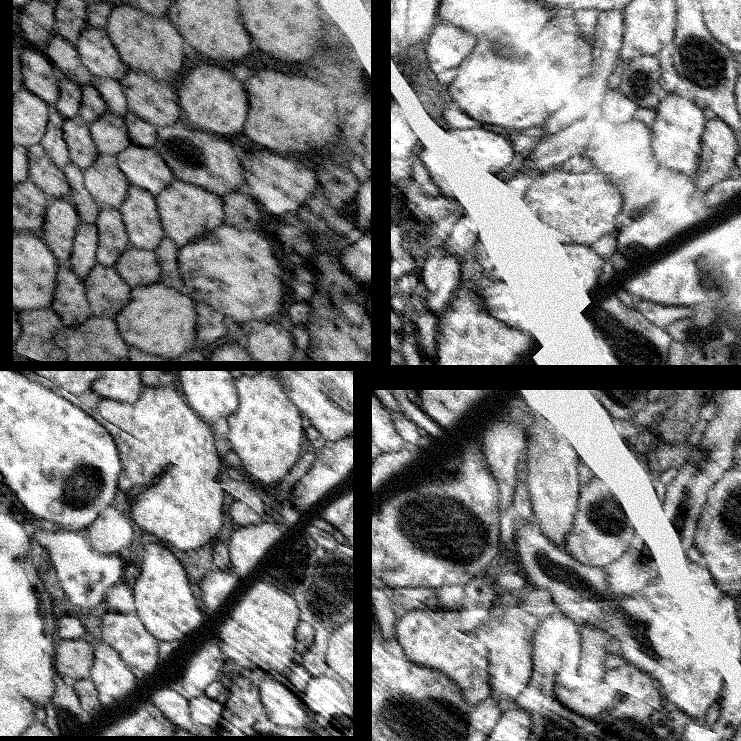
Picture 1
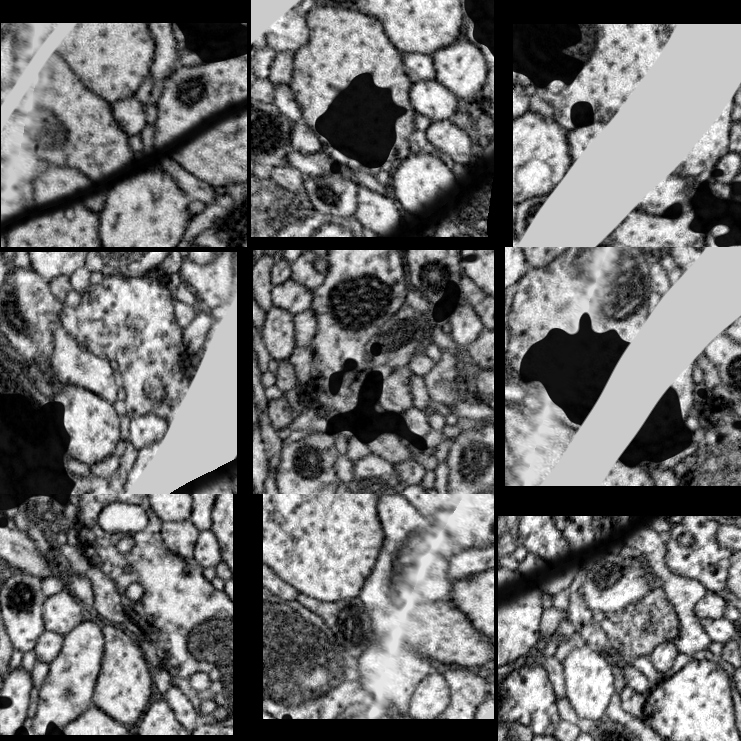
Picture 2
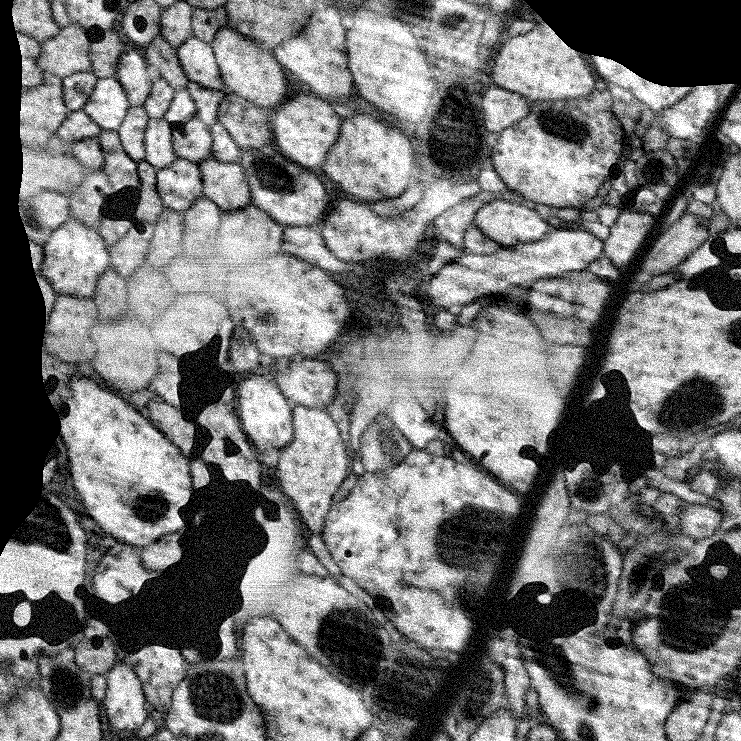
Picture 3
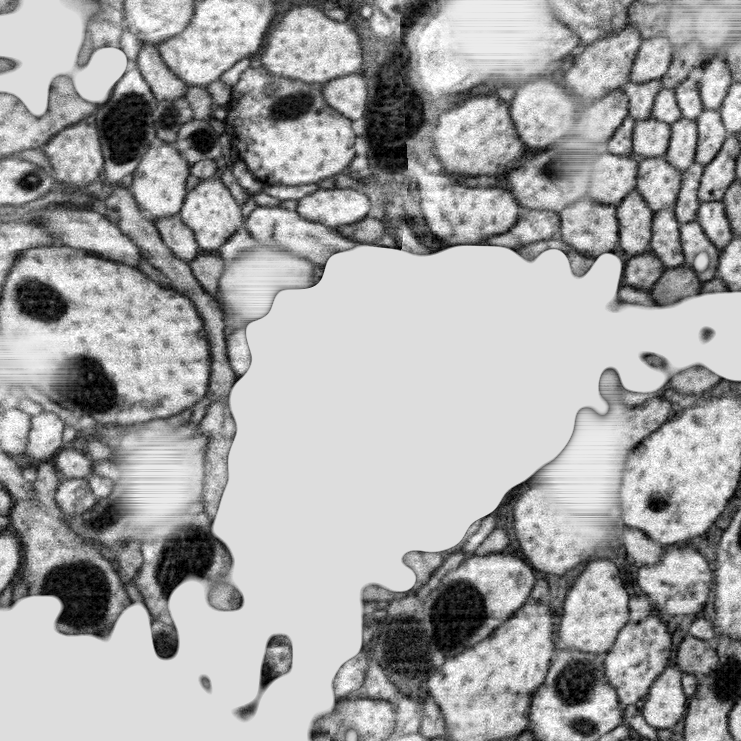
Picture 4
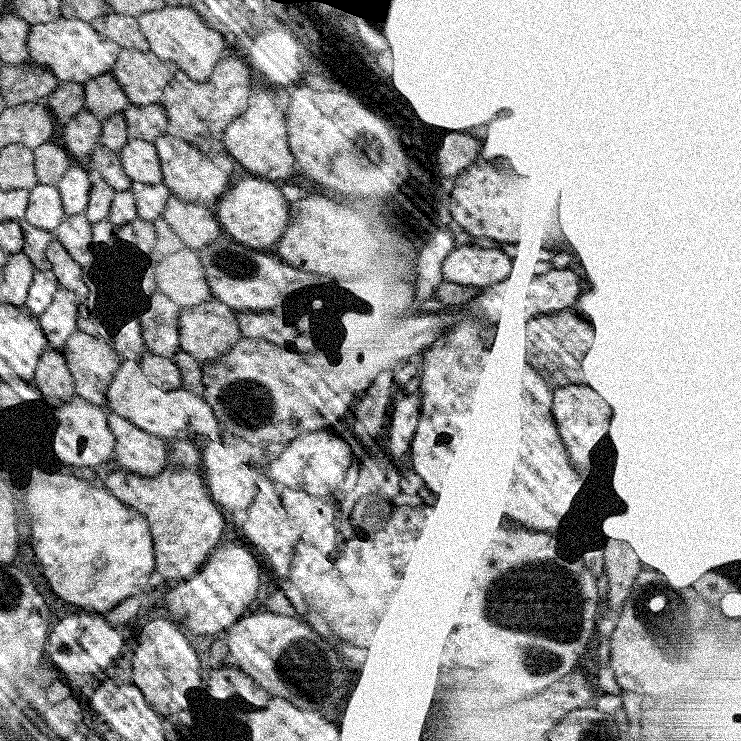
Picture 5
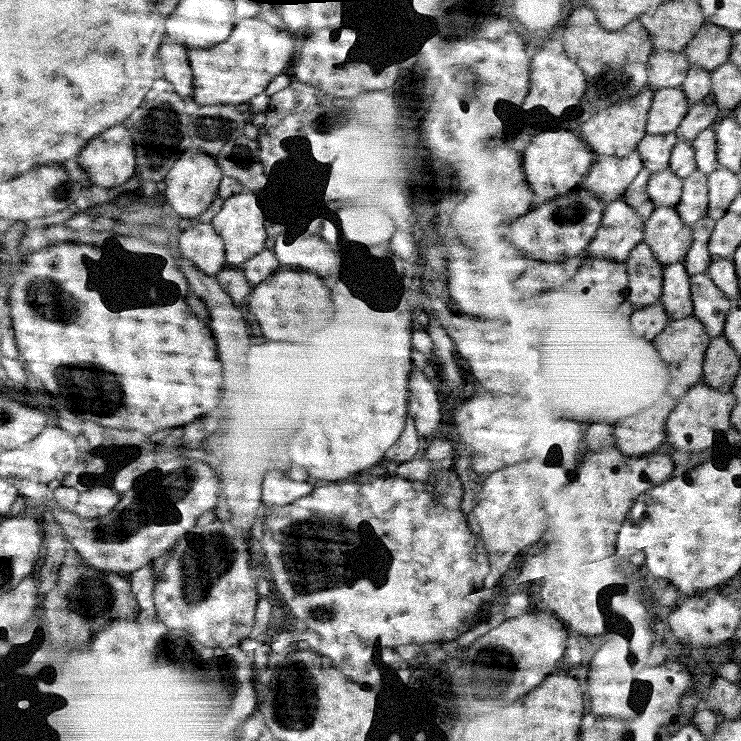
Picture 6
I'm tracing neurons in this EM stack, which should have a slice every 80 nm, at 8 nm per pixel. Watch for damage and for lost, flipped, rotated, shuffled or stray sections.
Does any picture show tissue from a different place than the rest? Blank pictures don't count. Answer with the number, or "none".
2

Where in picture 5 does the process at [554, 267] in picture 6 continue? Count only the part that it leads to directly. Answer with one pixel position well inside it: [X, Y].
[265, 325]

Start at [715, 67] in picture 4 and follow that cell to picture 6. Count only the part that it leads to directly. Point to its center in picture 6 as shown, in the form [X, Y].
[732, 141]

